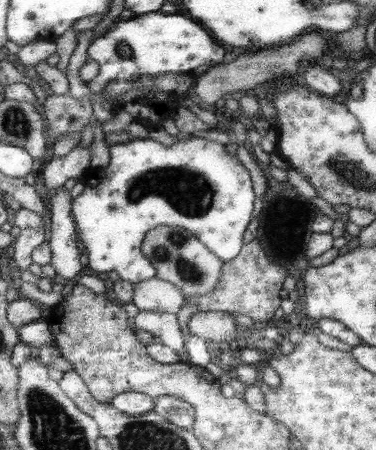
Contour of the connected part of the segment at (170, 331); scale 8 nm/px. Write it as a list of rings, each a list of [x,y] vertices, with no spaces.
[[[139,312],[133,320],[135,328],[149,332],[159,344],[169,346],[177,354],[183,350],[183,336],[179,332],[177,314],[155,314],[155,312]]]

